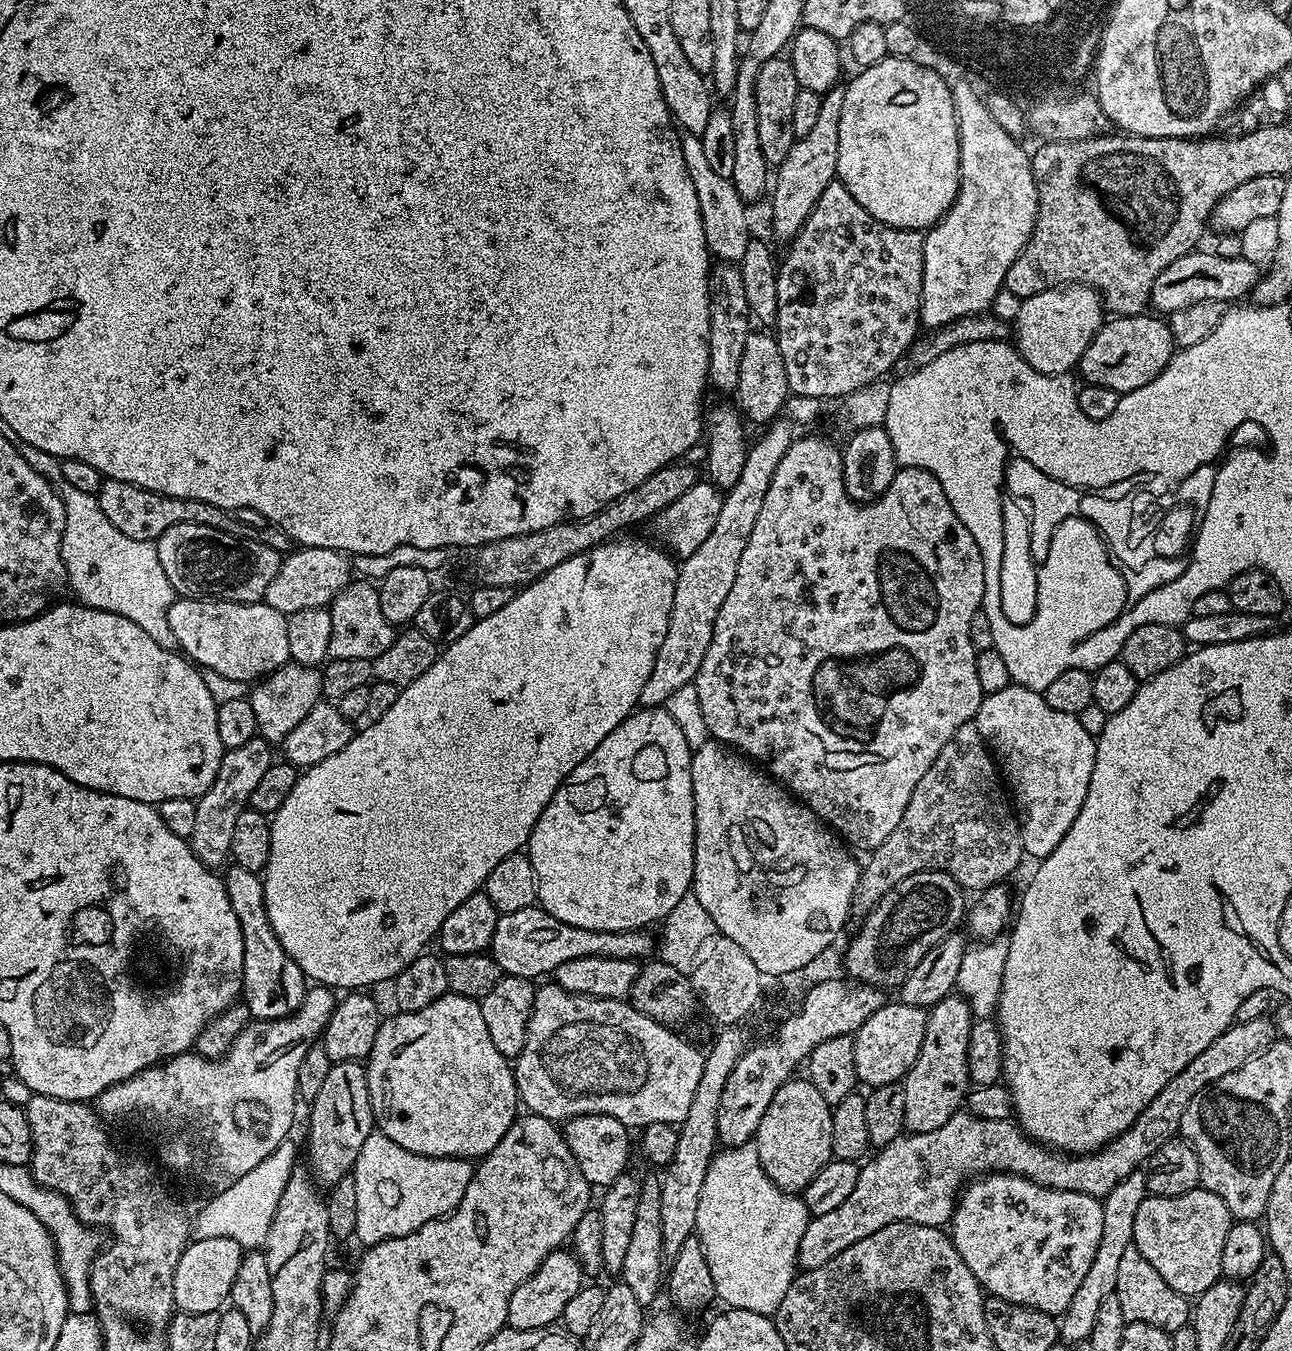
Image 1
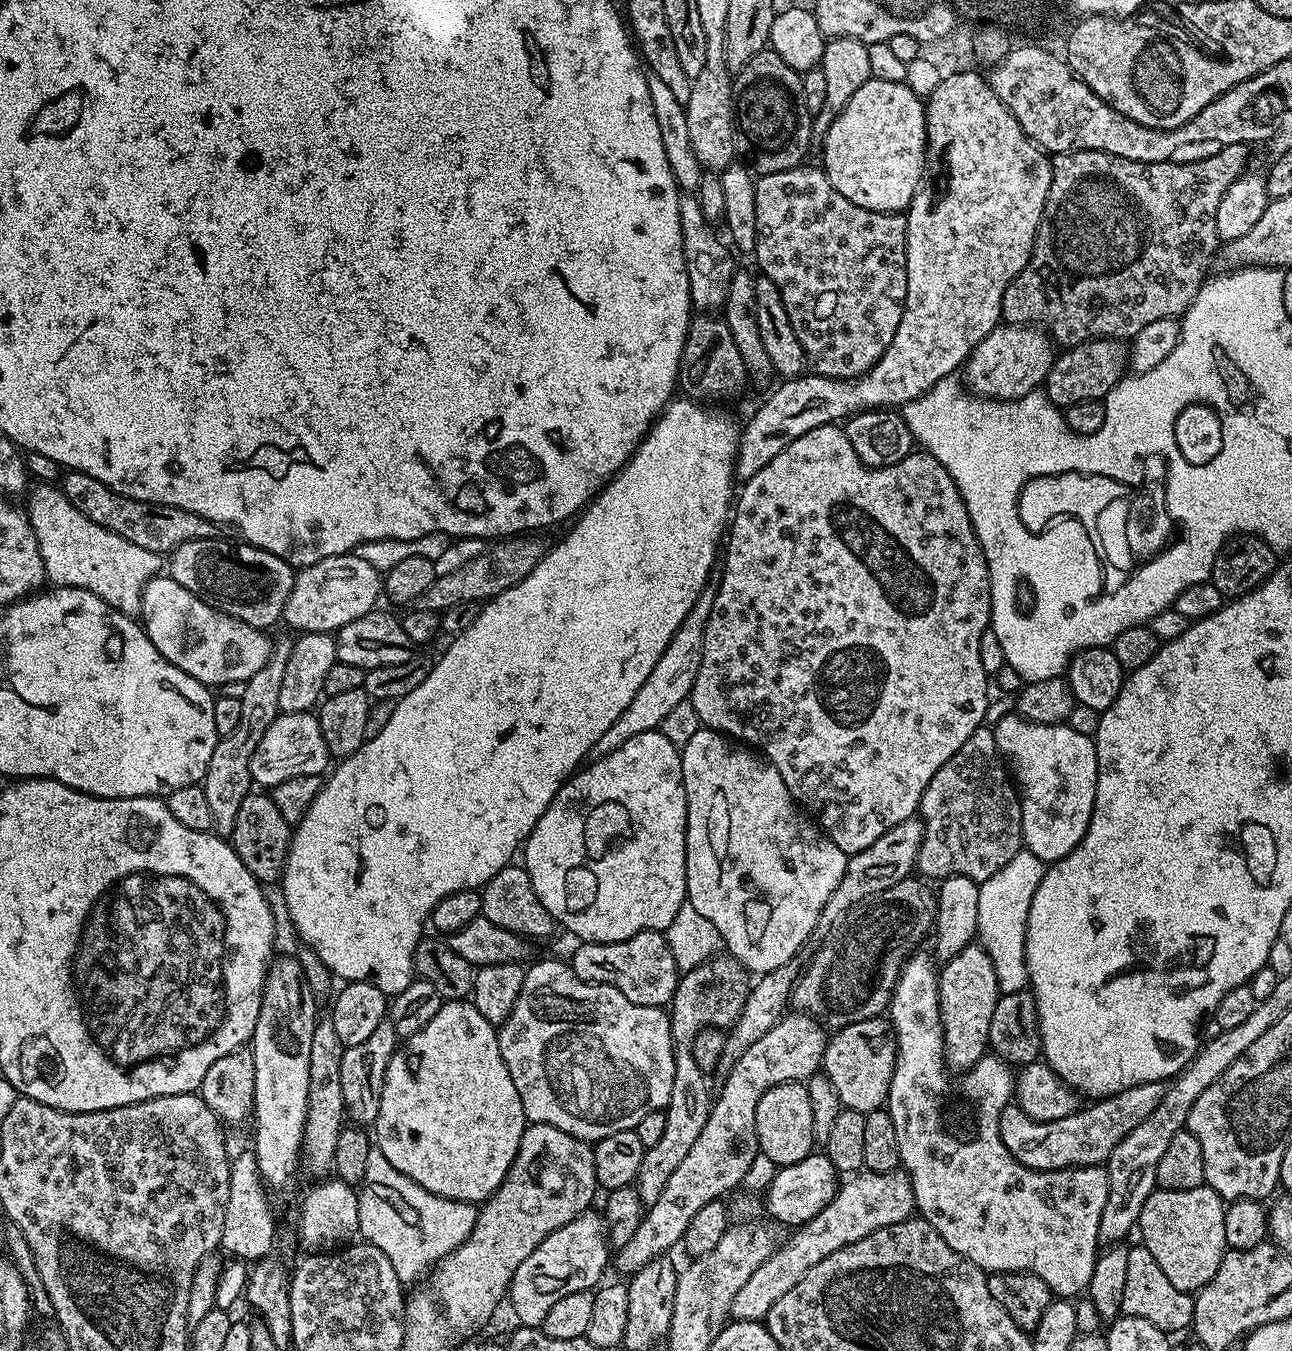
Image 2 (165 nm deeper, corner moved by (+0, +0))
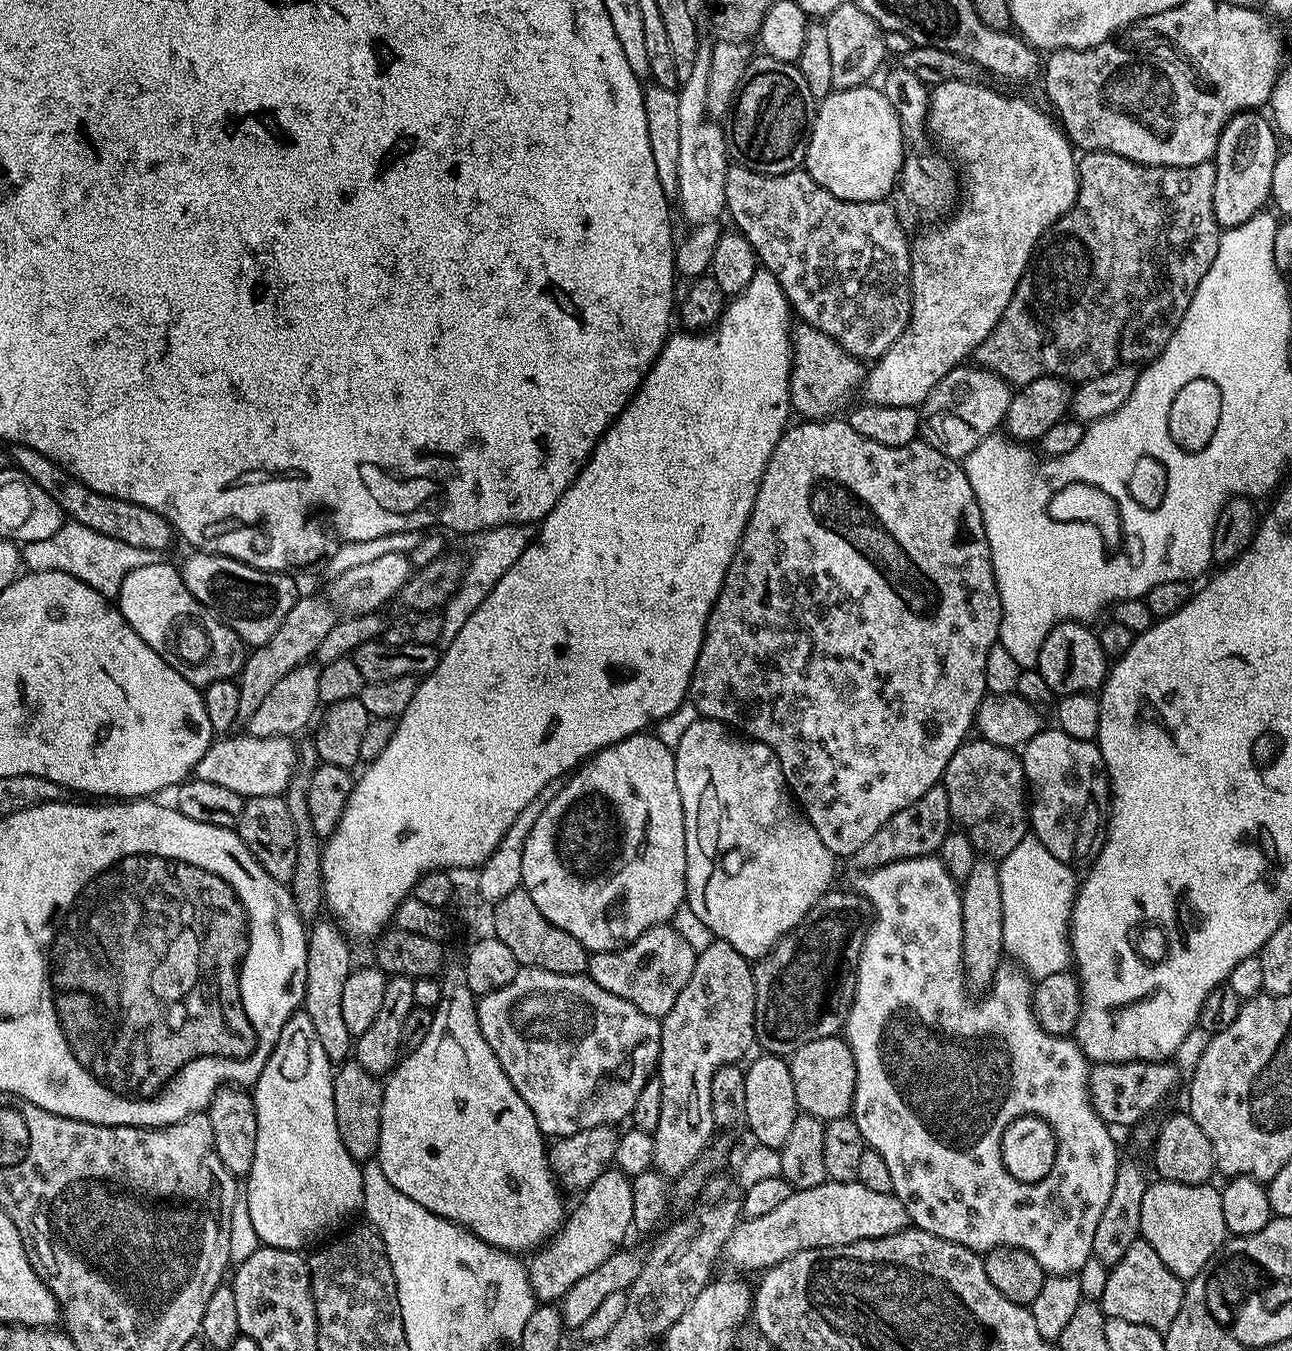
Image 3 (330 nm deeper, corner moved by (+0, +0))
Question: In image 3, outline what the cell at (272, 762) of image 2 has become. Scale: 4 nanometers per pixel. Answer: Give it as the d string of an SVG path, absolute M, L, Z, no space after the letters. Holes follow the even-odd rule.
M228 734L213 739L212 744L202 754L194 771L195 779L202 782L218 782L234 794L249 796L279 796L285 793L288 784L297 775L298 748L287 736L258 738L247 734Z

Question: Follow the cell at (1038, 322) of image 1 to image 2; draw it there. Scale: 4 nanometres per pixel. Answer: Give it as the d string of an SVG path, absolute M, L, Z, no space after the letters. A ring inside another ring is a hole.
M1001 322L968 356L962 368L963 383L967 391L990 400L1017 400L1043 385L1054 359L1052 348L1054 344L1047 331L1036 326Z

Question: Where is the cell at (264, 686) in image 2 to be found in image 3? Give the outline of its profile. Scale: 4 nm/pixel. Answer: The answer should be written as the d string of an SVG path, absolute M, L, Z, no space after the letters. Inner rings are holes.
M316 594L299 597L295 606L290 610L290 614L286 614L282 626L274 630L272 637L265 644L251 649L250 655L245 659L244 667L238 673L240 685L238 714L241 721L247 722L250 719L254 710L262 706L262 698L266 698L266 694L270 694L270 690L274 690L274 685L282 678L286 678L290 670L294 670L298 665L311 661L315 657L318 642L322 642L330 626L336 624L337 609L327 599L324 601L319 598L320 596Z

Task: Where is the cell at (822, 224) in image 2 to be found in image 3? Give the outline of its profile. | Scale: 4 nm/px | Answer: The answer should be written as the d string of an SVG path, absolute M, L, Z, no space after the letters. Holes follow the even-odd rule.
M733 163L726 174L724 203L727 215L732 215L732 220L736 223L733 225L748 239L750 246L754 246L757 261L770 274L774 274L774 278L778 278L778 286L782 286L793 313L797 317L800 316L799 319L803 323L822 330L822 334L834 338L834 342L838 342L838 346L842 346L842 350L854 354L859 360L865 362L875 362L879 356L886 354L886 350L890 350L890 346L894 346L894 342L906 330L908 319L912 317L912 254L910 238L904 234L904 228L900 225L895 210L888 205L887 199L850 202L842 198L834 198L834 194L830 194L830 190L818 186L818 182L814 182L814 178L810 178L810 174L806 171L797 170L781 176L767 176L761 172L743 168L738 163Z

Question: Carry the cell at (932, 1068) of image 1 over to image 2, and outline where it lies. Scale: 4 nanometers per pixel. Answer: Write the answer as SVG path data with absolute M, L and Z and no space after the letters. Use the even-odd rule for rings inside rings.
M979 943L968 944L954 958L943 961L938 972L938 998L944 1027L944 1058L949 1069L972 1068L989 1051L990 1020L1001 995L994 962L990 962L990 954Z

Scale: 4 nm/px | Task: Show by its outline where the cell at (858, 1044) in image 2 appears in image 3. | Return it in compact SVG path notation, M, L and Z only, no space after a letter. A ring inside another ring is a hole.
M834 1035L806 1042L806 1046L792 1053L788 1065L790 1078L794 1078L796 1107L803 1115L827 1122L851 1113L856 1081L856 1059L847 1040Z

